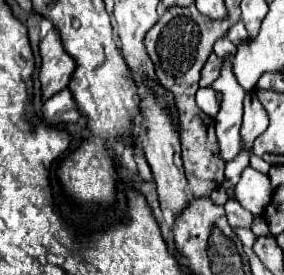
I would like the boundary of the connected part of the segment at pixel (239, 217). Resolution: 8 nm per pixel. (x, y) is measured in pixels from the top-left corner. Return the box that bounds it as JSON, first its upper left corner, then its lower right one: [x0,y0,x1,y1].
[224,198,254,228]

